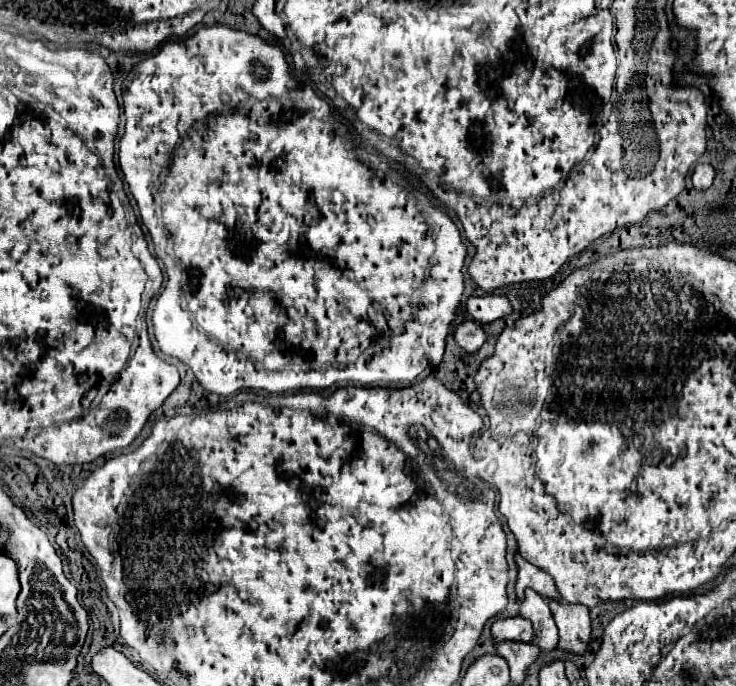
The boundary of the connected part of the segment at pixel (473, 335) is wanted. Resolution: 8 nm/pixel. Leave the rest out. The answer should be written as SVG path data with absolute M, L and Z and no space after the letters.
M466 321L462 325L456 325L454 331L454 339L458 341L458 345L468 351L468 353L476 353L484 343L486 343L486 333L478 323Z

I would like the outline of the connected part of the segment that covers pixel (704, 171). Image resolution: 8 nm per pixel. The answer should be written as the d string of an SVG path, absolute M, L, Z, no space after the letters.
M696 165L694 167L694 173L692 173L694 189L698 189L698 191L708 189L712 185L712 179L714 179L714 169L710 165Z

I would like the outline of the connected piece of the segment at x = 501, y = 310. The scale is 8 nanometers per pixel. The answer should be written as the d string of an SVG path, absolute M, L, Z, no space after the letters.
M484 295L484 297L470 297L468 303L468 313L478 321L478 323L492 323L498 321L510 313L514 313L510 301L504 295Z

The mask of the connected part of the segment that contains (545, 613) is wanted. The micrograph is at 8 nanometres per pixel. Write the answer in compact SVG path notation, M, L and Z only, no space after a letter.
M532 589L528 591L526 601L520 605L520 615L534 627L532 645L540 647L542 651L552 651L558 645L558 629L552 619L552 611L542 597L532 593Z

